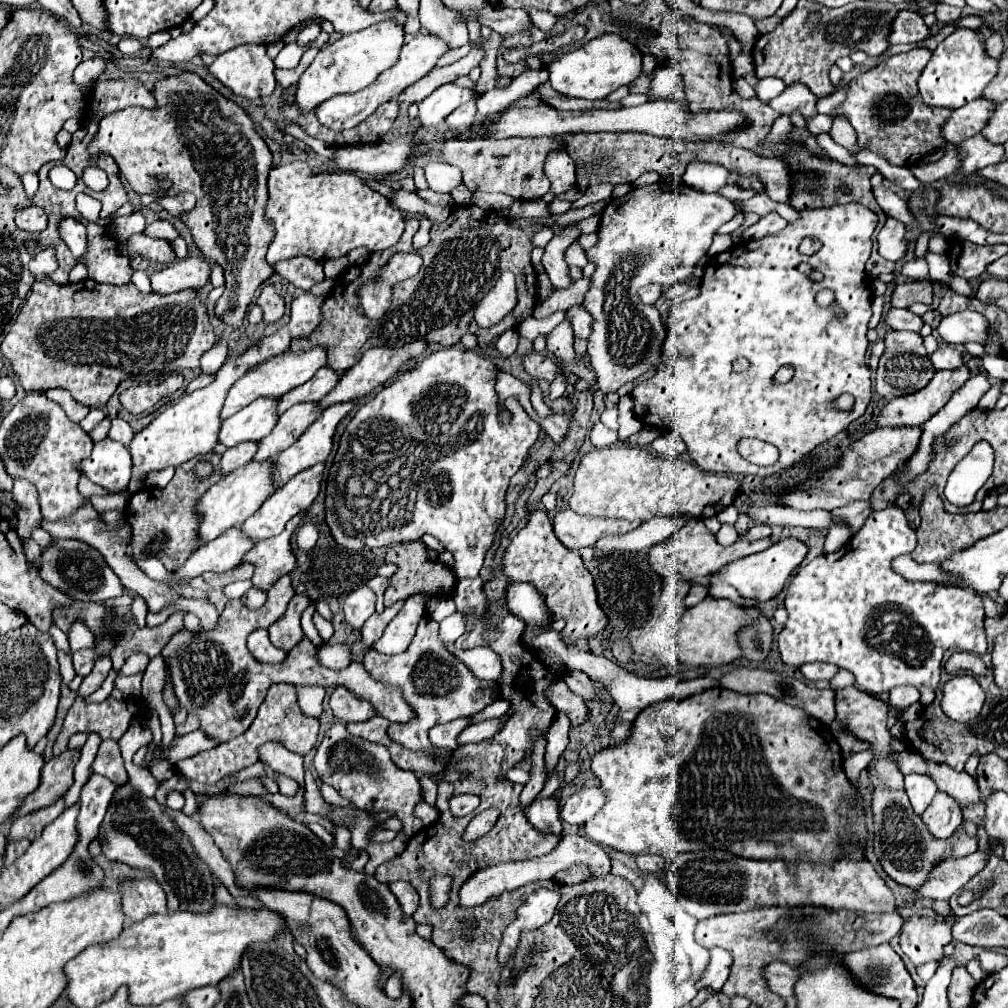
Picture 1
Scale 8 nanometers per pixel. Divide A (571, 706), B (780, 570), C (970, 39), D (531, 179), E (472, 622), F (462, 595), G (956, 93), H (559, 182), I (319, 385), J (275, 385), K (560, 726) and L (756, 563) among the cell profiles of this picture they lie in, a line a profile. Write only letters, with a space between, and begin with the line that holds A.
A
B L
C G
D
E F
H
I
J
K

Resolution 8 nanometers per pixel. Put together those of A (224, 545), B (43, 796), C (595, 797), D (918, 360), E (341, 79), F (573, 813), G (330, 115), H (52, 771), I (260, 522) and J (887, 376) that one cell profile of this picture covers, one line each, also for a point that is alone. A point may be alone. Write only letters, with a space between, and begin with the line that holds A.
A
B H
C F
D J
E
G
I

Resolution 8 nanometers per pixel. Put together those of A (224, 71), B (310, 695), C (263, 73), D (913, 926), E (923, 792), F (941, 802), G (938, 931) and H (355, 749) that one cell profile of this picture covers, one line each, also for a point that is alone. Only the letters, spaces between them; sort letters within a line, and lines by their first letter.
A C
B
D G
E
F
H

